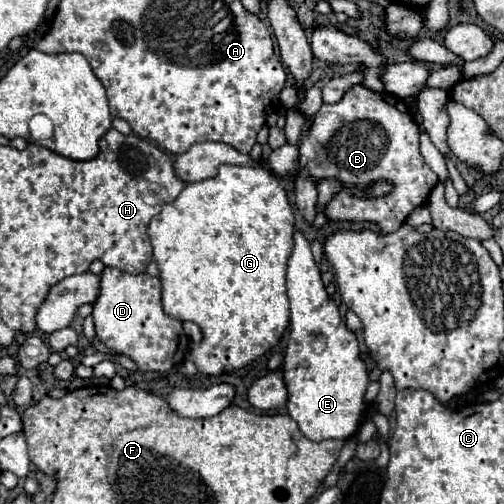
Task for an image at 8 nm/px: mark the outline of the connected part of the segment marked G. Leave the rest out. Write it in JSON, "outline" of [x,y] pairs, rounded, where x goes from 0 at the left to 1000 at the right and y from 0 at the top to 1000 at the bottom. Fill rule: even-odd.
{"outline":[[[437,329],[433,333],[433,349],[429,353],[413,353],[413,357],[397,357],[397,361],[381,361],[369,365],[365,377],[357,381],[357,389],[329,405],[321,413],[317,425],[310,425],[298,437],[294,448],[294,468],[298,468],[298,484],[306,492],[306,516],[317,532],[317,556],[321,556],[321,603],[325,603],[325,619],[353,631],[353,635],[381,635],[385,643],[397,647],[405,671],[393,683],[381,688],[373,710],[389,722],[397,742],[413,742],[413,746],[435,746],[456,734],[472,734],[484,730],[488,722],[504,718],[512,706],[520,706],[528,694],[536,694],[540,687],[548,687],[563,663],[563,655],[571,651],[575,639],[575,607],[571,607],[571,587],[567,587],[567,520],[579,504],[583,492],[583,425],[571,401],[571,389],[560,373],[560,365],[524,333],[488,333],[488,329]]]}

